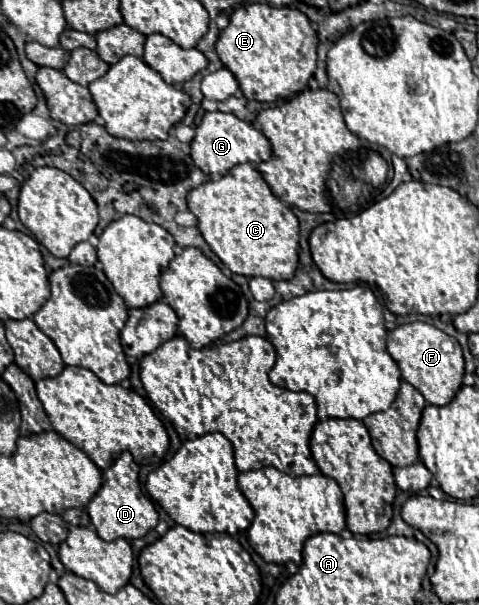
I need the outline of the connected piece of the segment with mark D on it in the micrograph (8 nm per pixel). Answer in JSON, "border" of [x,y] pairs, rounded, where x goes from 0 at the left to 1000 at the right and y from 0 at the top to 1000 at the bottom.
{"border":[[[269,745],[253,749],[253,755],[228,775],[215,779],[215,802],[182,835],[190,864],[198,868],[198,878],[215,894],[236,894],[244,888],[286,891],[286,888],[299,888],[307,878],[315,878],[328,868],[332,861],[328,845],[315,825],[299,818],[286,782],[290,782],[290,769],[278,762]]]}

